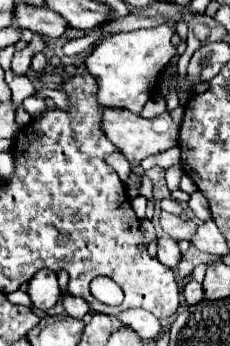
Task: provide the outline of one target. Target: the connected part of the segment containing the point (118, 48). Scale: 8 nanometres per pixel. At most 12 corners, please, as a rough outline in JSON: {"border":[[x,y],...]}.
{"border":[[169,25],[115,33],[85,59],[99,103],[141,113],[175,53]]}

